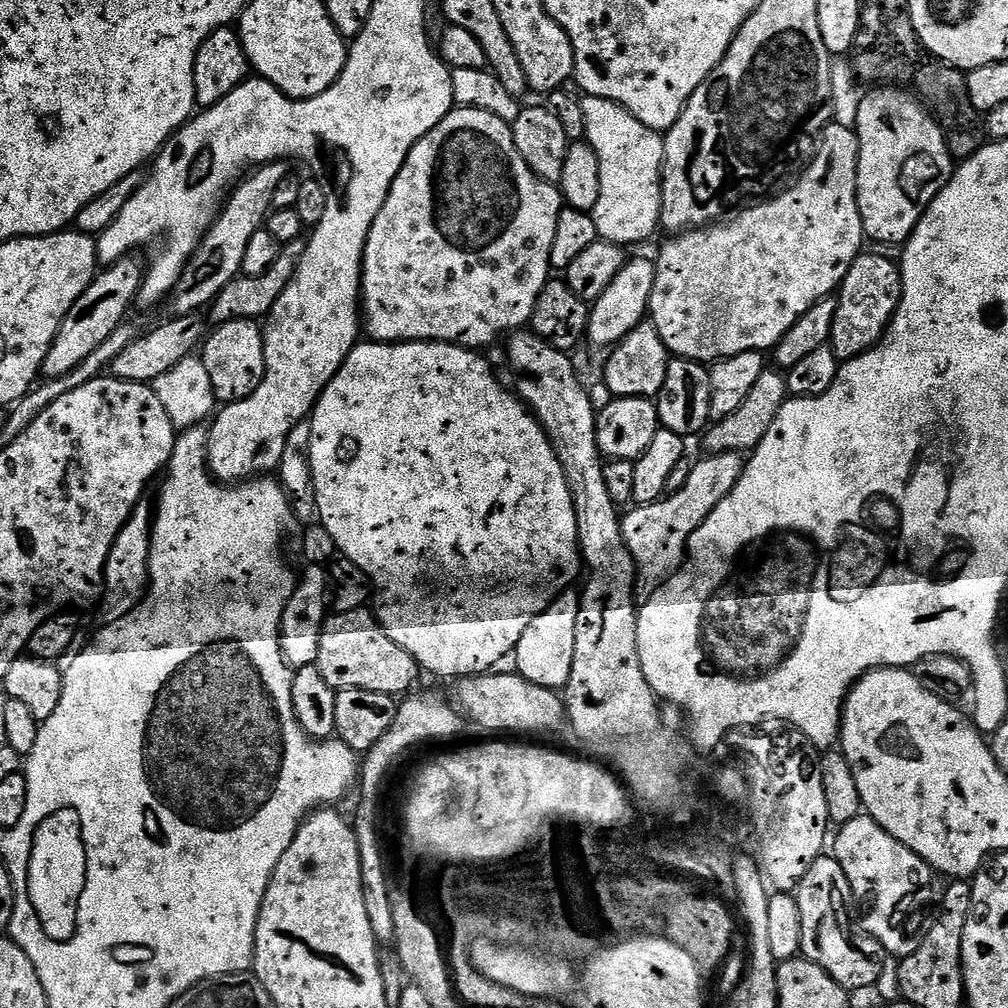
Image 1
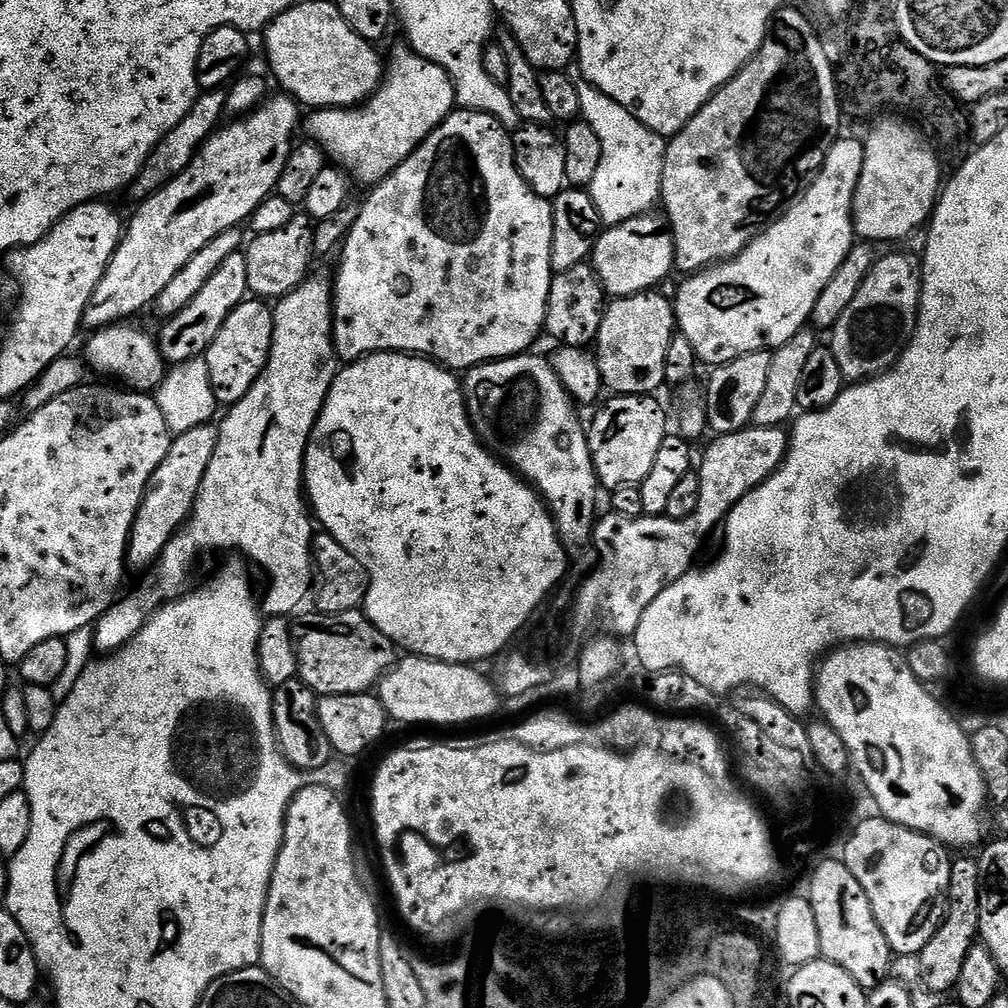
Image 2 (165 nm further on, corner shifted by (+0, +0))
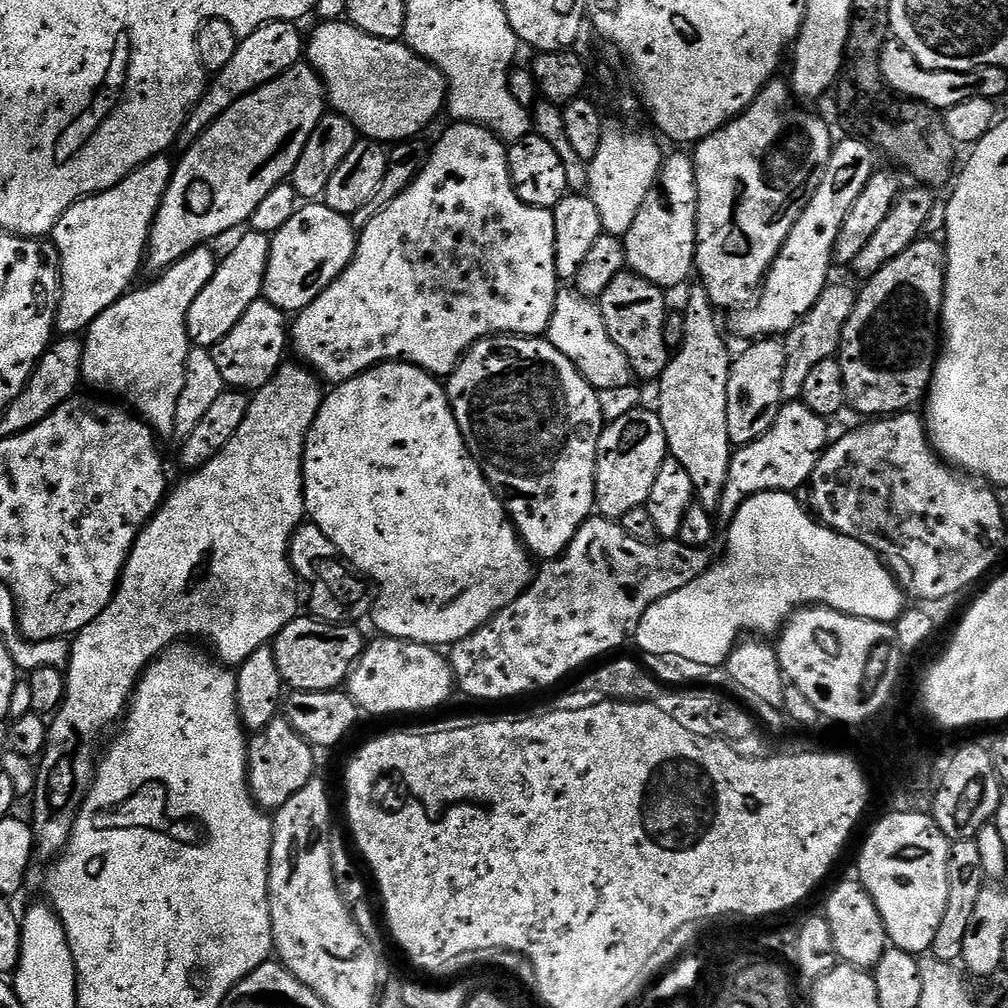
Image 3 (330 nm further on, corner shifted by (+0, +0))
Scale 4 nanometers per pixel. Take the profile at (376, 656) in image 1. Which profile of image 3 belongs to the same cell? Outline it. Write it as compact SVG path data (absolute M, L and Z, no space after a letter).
M308 614L293 618L270 644L281 681L298 692L331 692L339 689L347 681L356 659L366 647L363 634L350 625L348 622L318 620Z

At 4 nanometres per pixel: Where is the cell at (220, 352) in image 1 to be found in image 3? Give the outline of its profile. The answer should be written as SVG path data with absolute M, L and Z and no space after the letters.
M263 298L254 301L250 310L238 318L238 326L210 349L215 364L229 389L245 394L255 394L276 376L276 371L285 363L284 347L290 344L290 320L278 306Z

